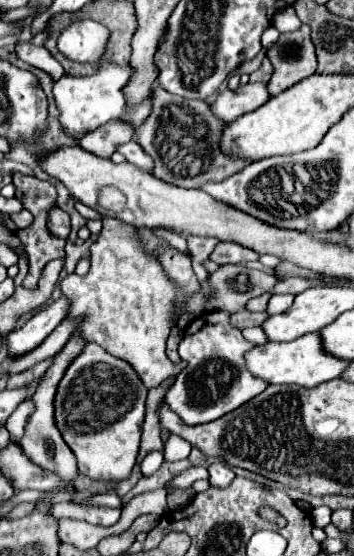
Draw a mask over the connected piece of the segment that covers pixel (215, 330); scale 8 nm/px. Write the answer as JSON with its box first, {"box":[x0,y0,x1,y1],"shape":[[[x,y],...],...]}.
{"box":[167,310,269,426],"shape":[[[213,310],[197,316],[183,334],[179,344],[179,356],[187,362],[187,368],[167,392],[167,406],[189,426],[213,422],[235,408],[243,406],[251,398],[259,396],[269,382],[255,378],[245,366],[245,352],[255,348],[247,342],[239,328],[229,324],[229,312]]]}

